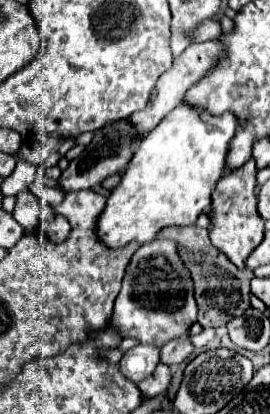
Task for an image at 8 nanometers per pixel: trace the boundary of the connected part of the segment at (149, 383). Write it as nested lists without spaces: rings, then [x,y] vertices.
[[[158,363],[156,371],[146,377],[142,383],[138,383],[138,389],[146,395],[146,397],[156,397],[160,393],[164,393],[168,389],[172,381],[172,373],[170,373],[170,367],[164,365],[164,363]]]

